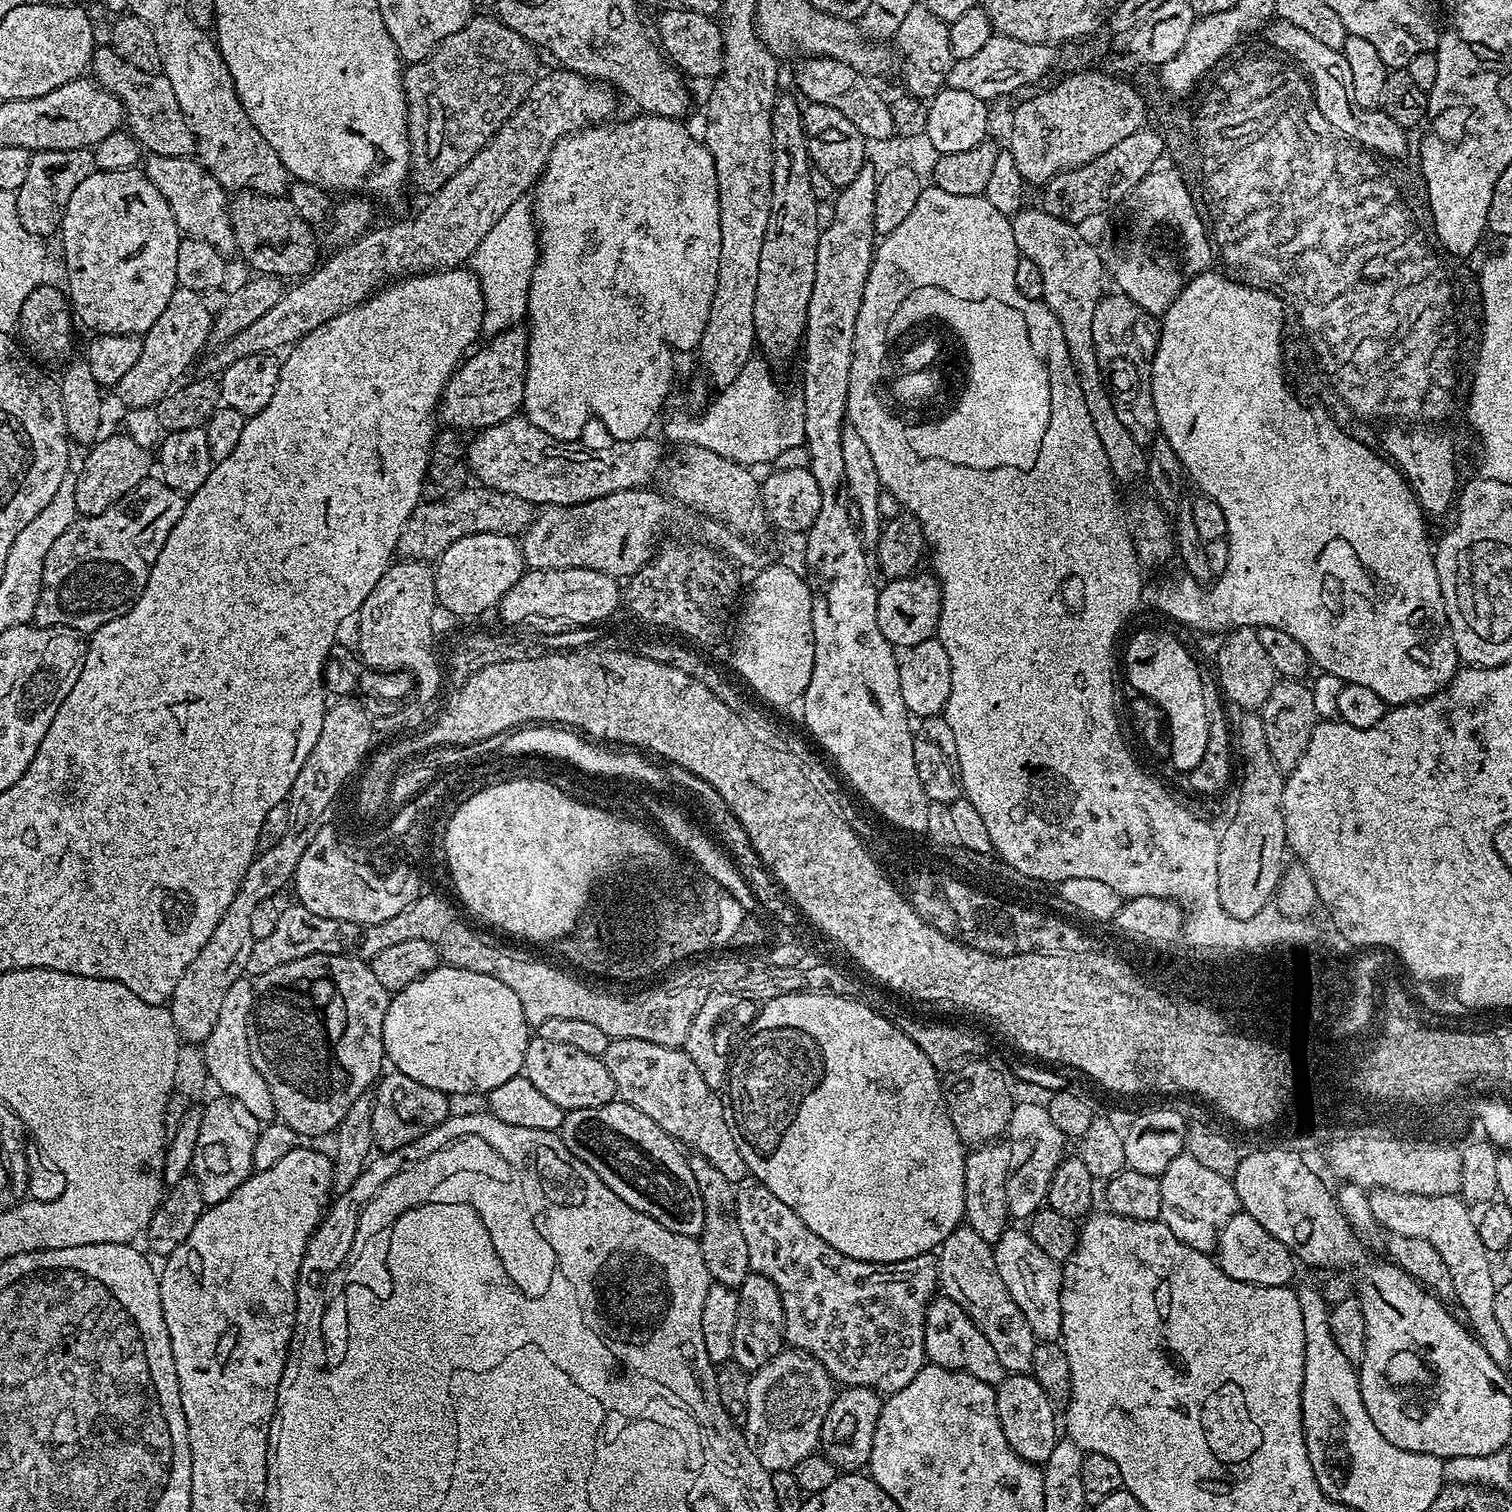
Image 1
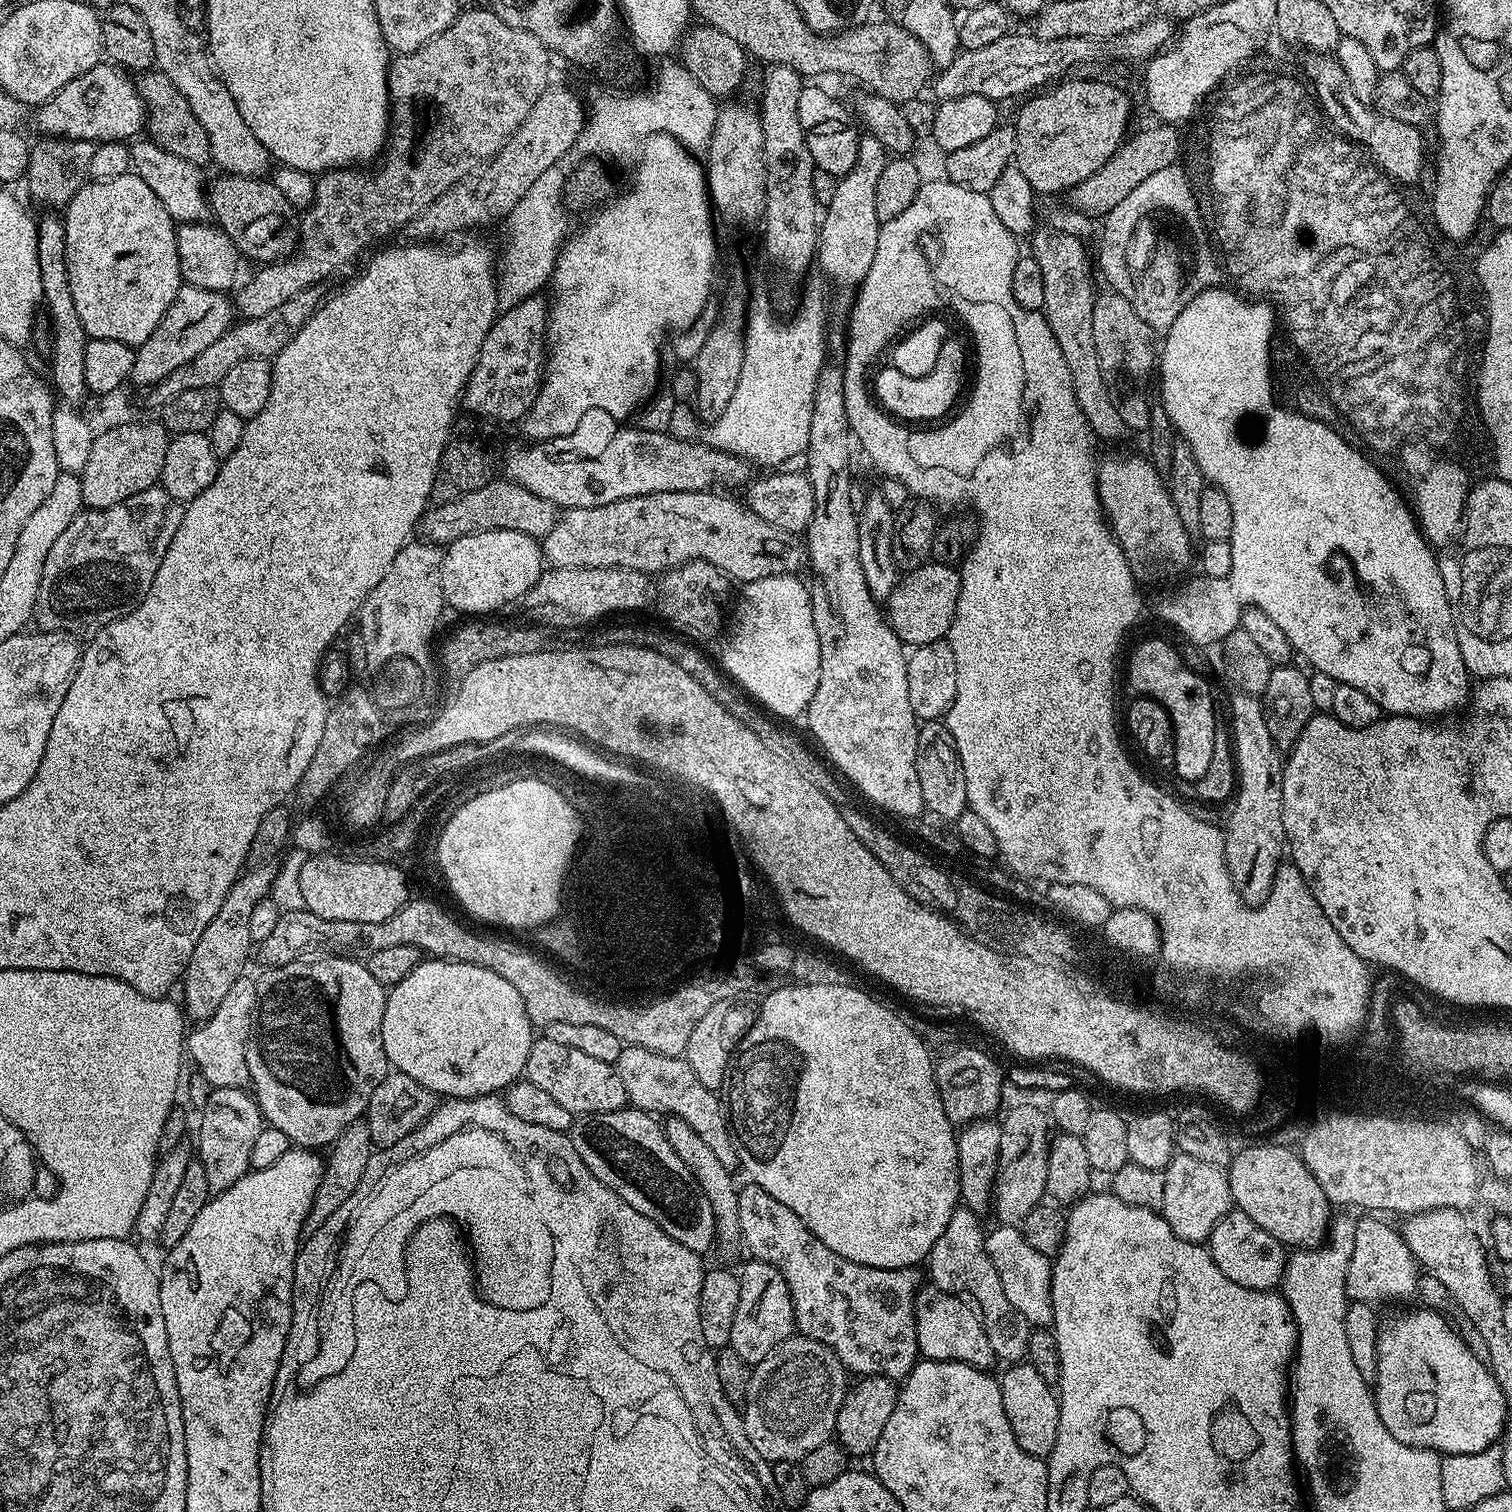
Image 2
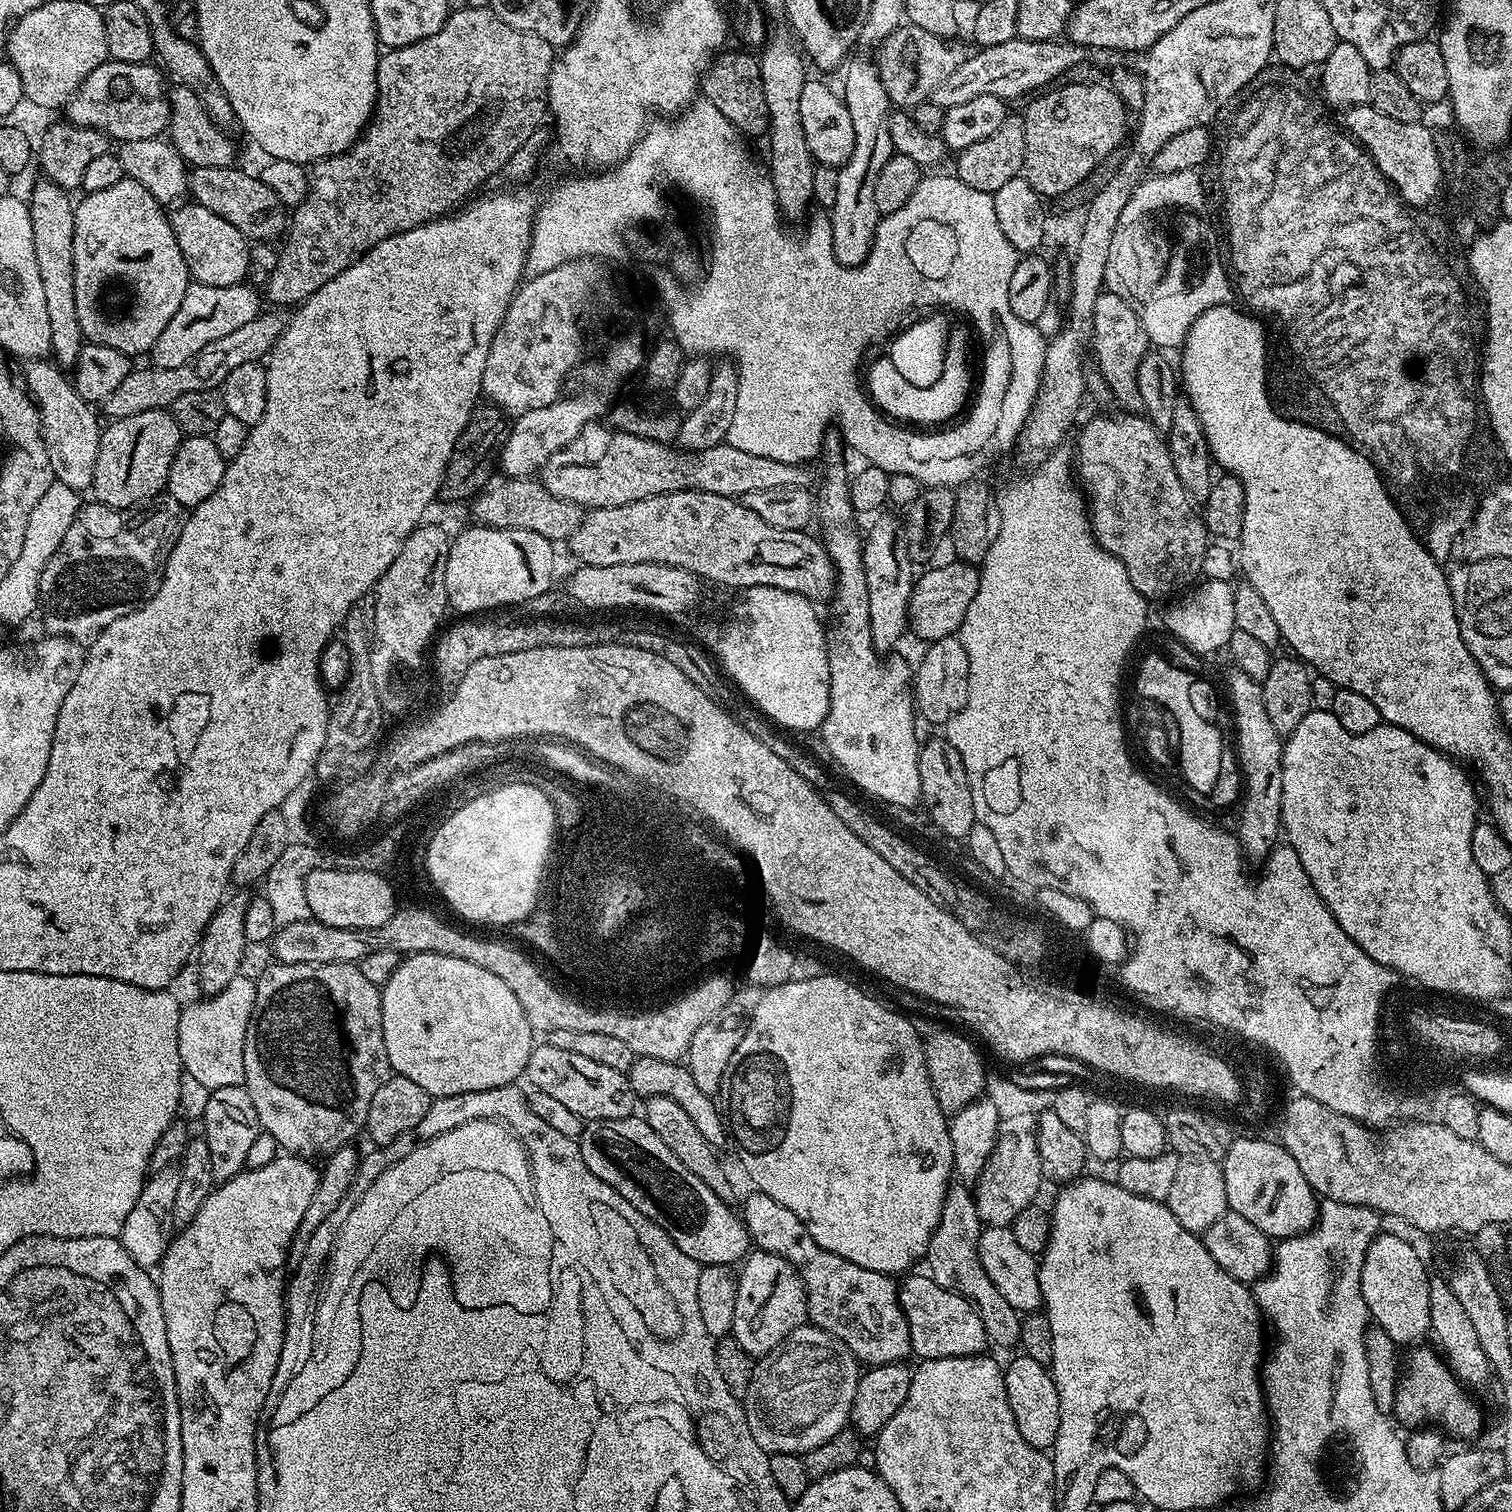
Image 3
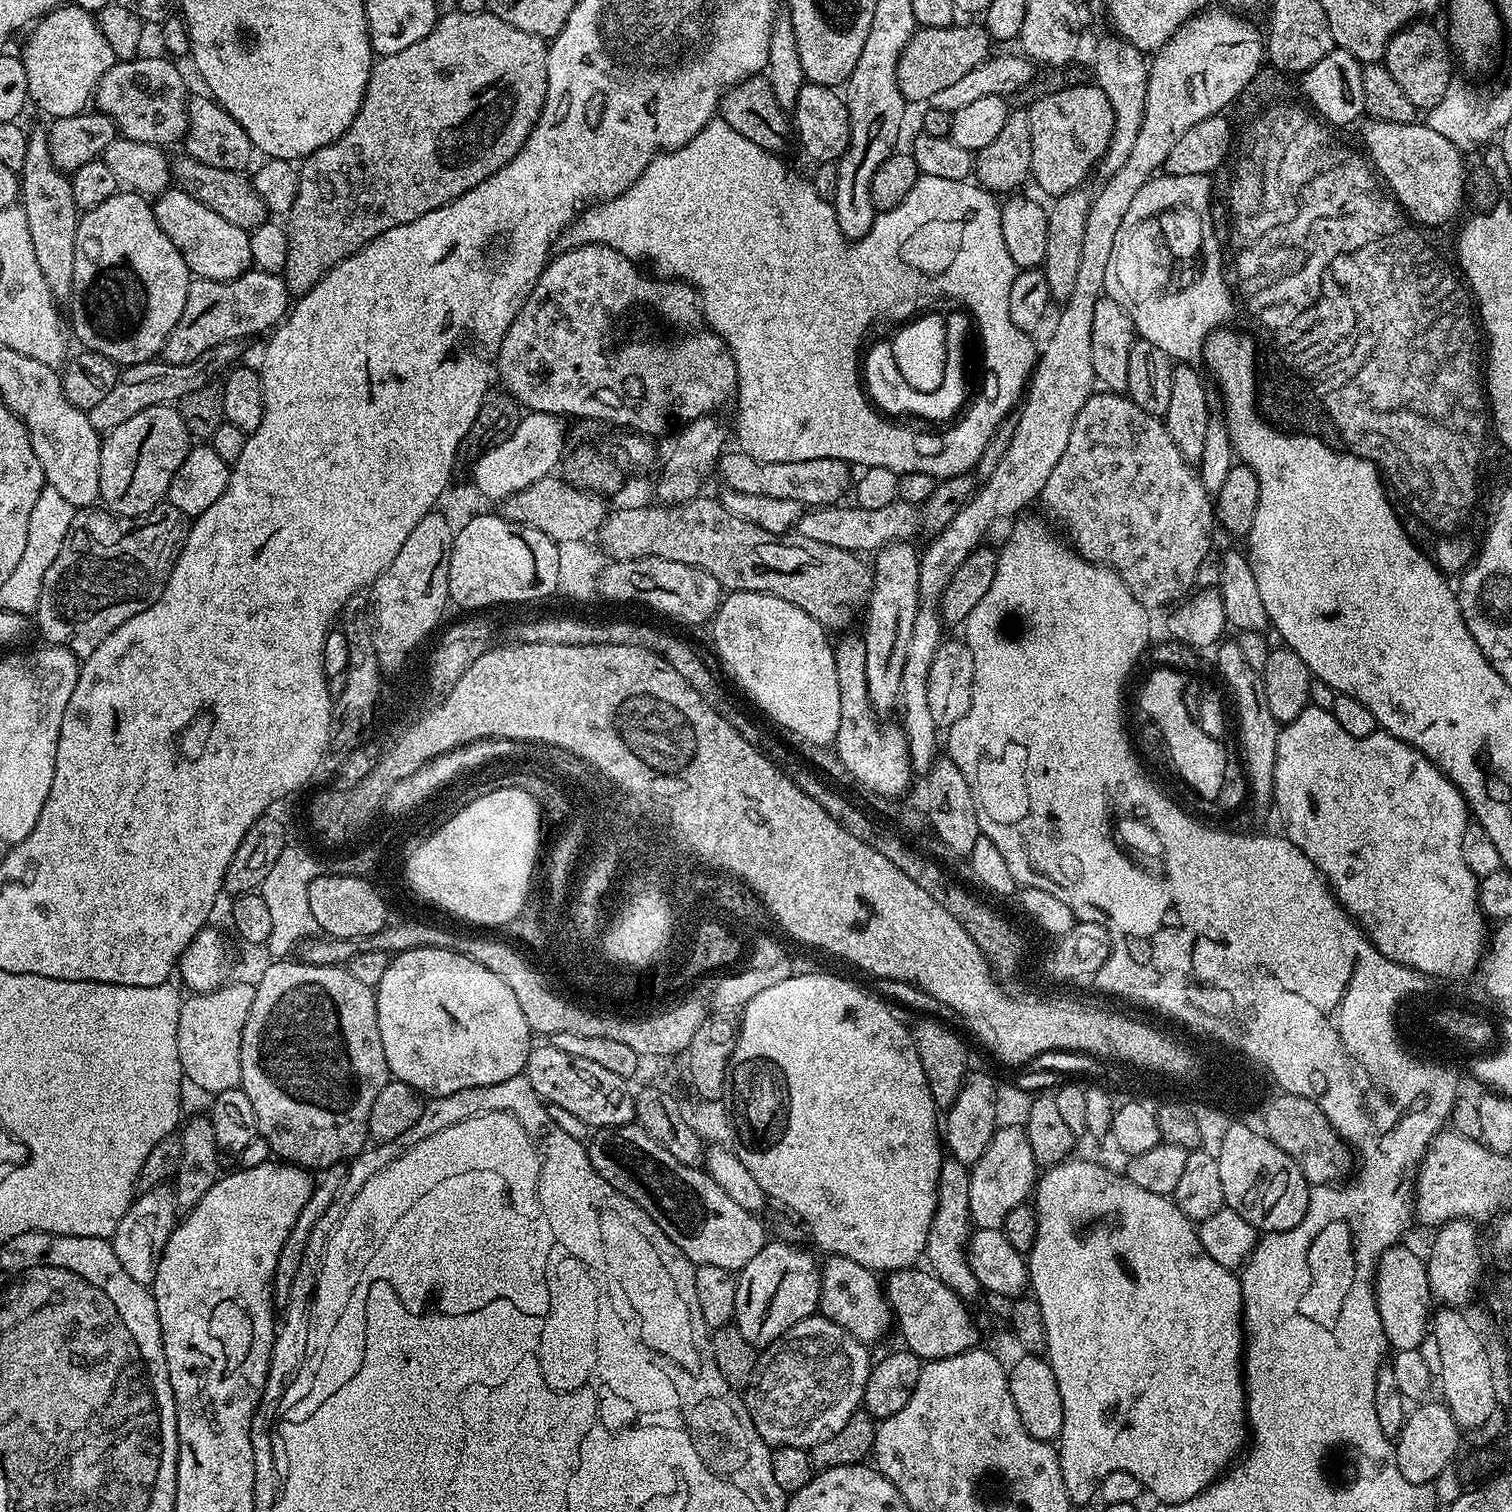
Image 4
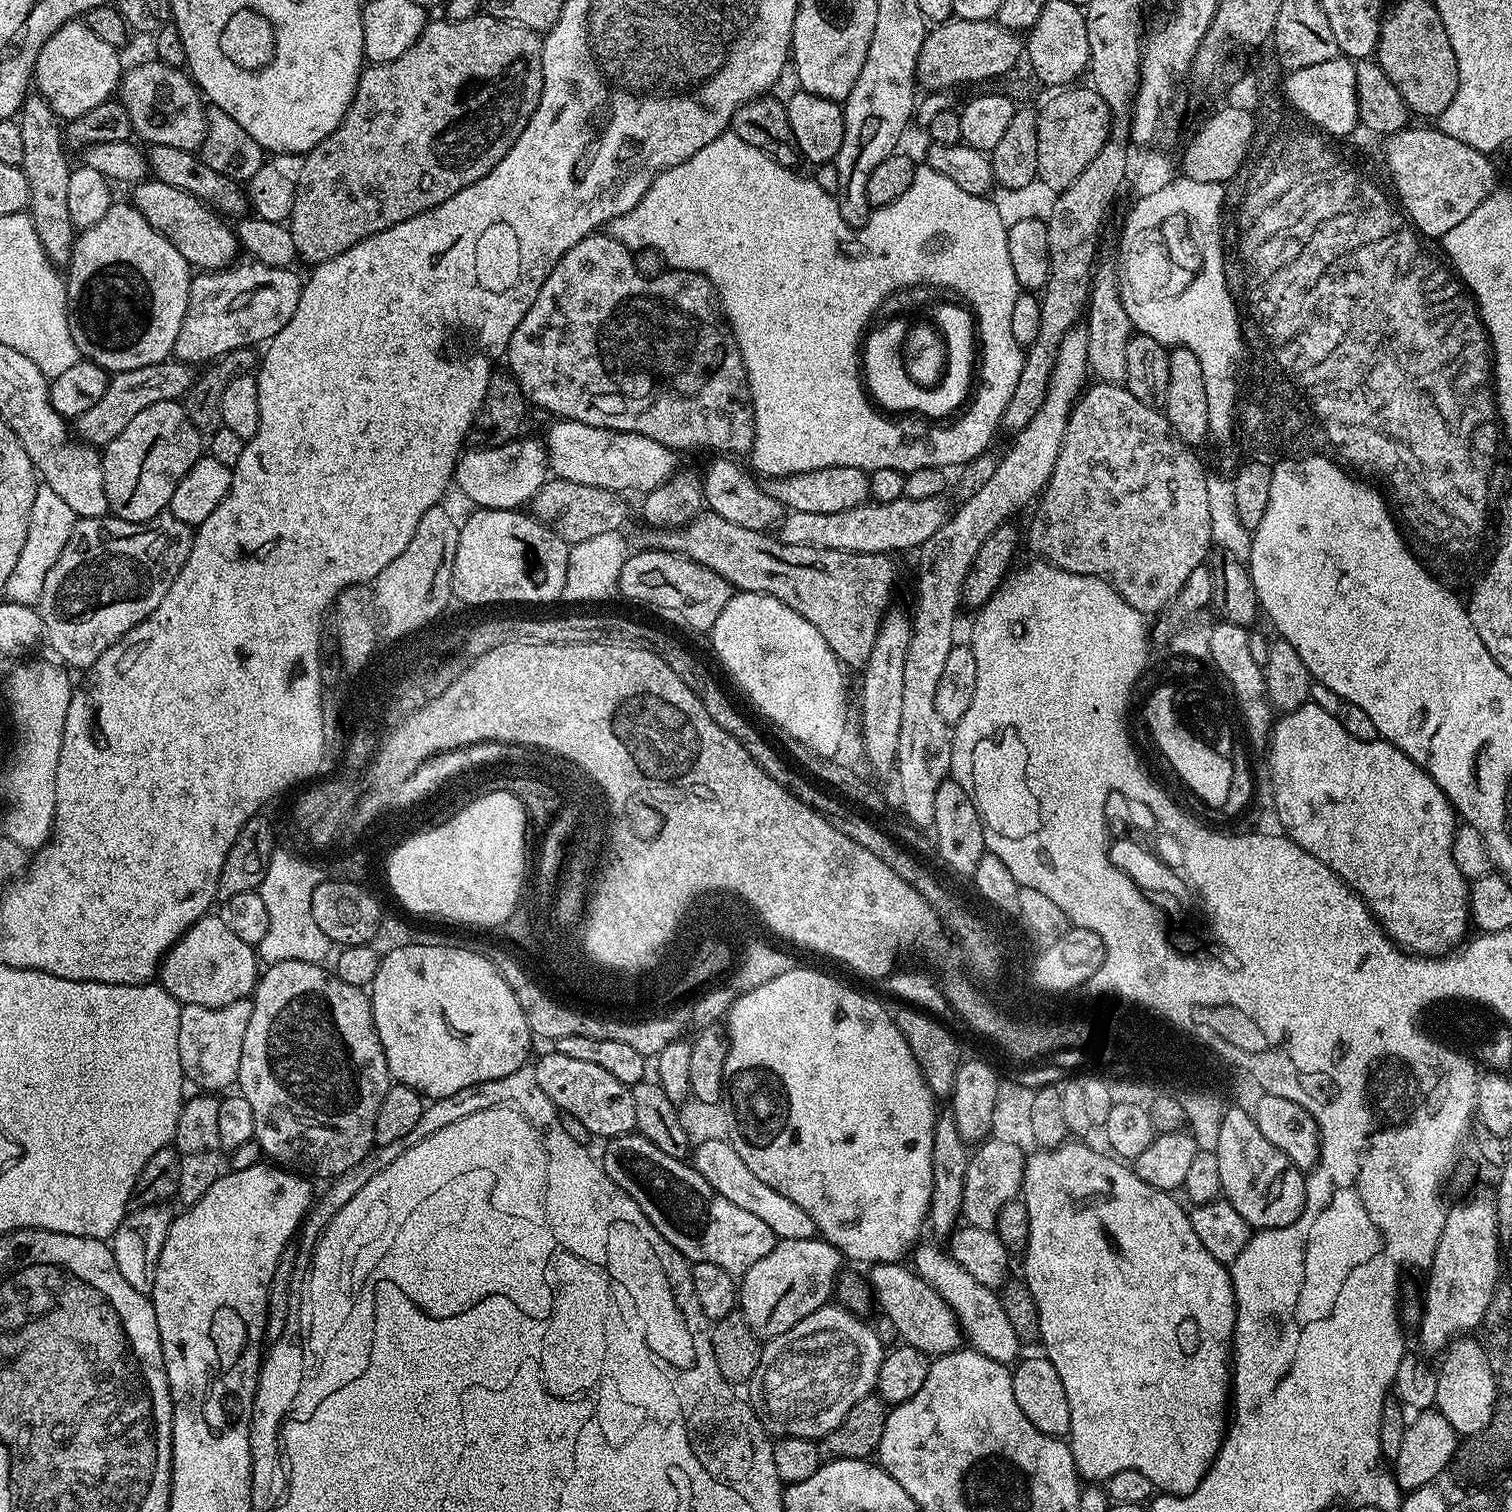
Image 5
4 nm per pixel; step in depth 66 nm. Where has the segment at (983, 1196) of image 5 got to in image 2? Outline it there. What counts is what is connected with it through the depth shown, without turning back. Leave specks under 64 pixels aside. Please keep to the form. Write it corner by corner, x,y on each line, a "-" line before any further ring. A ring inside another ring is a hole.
1035,1104
1018,1106
1017,1108
1011,1108
1008,1111
1003,1113
1004,1120
1002,1119
1002,1123
1000,1124
1001,1128
1001,1152
1000,1152
1000,1162
999,1168
996,1174
995,1188
992,1191
991,1198
991,1207
995,1210
996,1208
996,1216
997,1221
1000,1224
1010,1224
1013,1226
1019,1225
1020,1221
1026,1218
1026,1214
1030,1214
1030,1210
1034,1210
1034,1206
1036,1204
1041,1203
1045,1199
1046,1196
1046,1162
1048,1161
1048,1145
1050,1143
1050,1131
1048,1132
1048,1128
1050,1129
1050,1120
1047,1115
1041,1109
1037,1108

